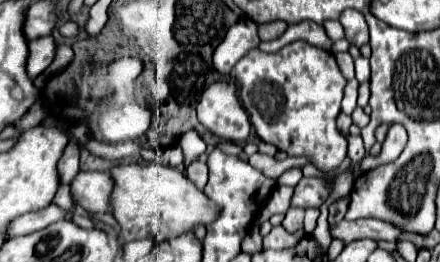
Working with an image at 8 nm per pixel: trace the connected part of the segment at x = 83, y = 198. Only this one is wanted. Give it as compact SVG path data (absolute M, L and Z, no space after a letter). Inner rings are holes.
M79 172L71 184L75 204L91 214L111 214L109 196L113 194L113 178L107 172Z

